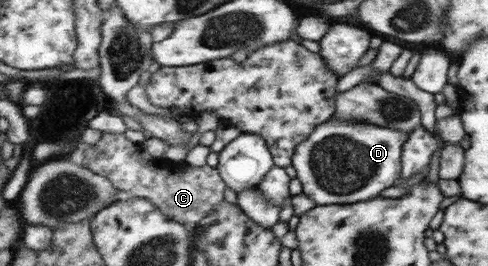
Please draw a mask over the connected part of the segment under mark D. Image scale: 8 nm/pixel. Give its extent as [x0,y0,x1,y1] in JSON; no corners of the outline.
[292,118,409,206]

